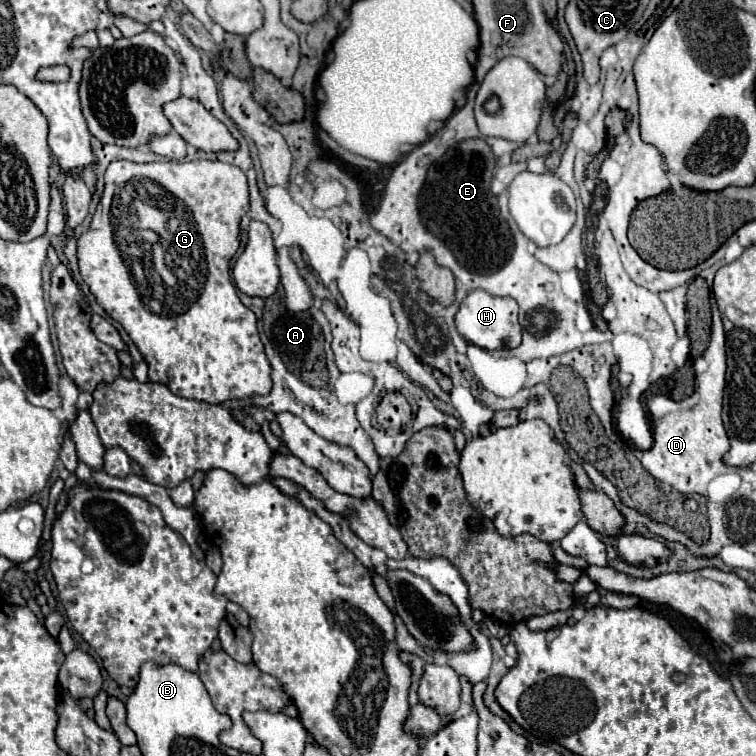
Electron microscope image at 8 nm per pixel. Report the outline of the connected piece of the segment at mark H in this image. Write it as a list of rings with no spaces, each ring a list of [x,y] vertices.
[[[472,290],[460,304],[456,314],[458,332],[470,342],[486,350],[516,348],[520,344],[520,324],[518,324],[518,304],[508,296],[492,296],[486,290]]]

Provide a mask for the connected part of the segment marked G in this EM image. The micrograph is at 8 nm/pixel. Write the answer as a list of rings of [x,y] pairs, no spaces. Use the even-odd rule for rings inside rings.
[[[112,160],[104,172],[104,192],[92,216],[90,228],[78,238],[76,242],[76,256],[82,280],[88,284],[90,292],[96,296],[96,302],[102,310],[122,324],[128,332],[130,340],[138,346],[140,354],[148,364],[148,380],[168,386],[176,396],[186,396],[198,402],[208,404],[222,404],[228,400],[246,400],[252,396],[266,396],[272,390],[272,366],[264,354],[264,346],[258,336],[258,320],[256,314],[244,306],[236,294],[236,286],[230,280],[230,260],[240,246],[240,220],[250,208],[250,194],[248,194],[248,180],[246,174],[232,164],[212,162],[212,160],[194,160],[194,162],[152,162],[152,164],[136,164],[128,160]],[[164,258],[172,258],[172,268],[162,264]]]

